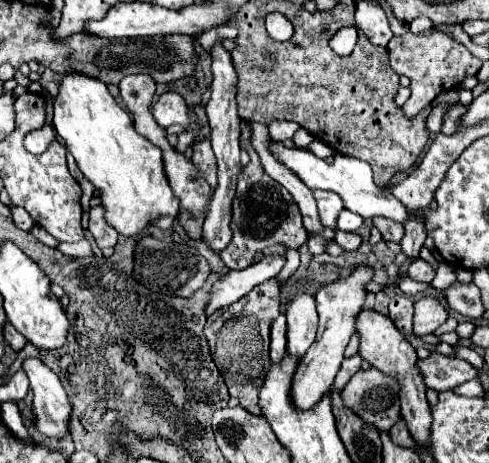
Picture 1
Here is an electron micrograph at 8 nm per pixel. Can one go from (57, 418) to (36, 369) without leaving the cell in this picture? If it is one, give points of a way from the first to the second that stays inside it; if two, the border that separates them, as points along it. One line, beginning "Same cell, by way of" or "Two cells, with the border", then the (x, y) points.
Same cell, by way of (49, 392)

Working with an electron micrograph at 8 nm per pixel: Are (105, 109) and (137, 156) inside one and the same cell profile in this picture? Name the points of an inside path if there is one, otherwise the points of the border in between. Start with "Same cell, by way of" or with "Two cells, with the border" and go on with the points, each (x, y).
Same cell, by way of (115, 133)

